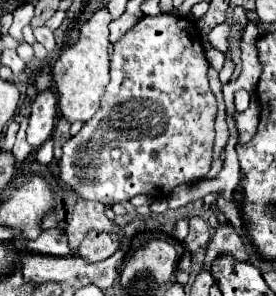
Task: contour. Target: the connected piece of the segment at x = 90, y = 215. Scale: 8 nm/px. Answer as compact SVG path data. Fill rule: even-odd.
M80 199L76 203L72 219L70 219L68 227L66 227L66 237L68 237L70 253L78 251L80 241L92 229L100 229L100 231L110 233L114 229L114 223L106 217L106 207L102 203Z

